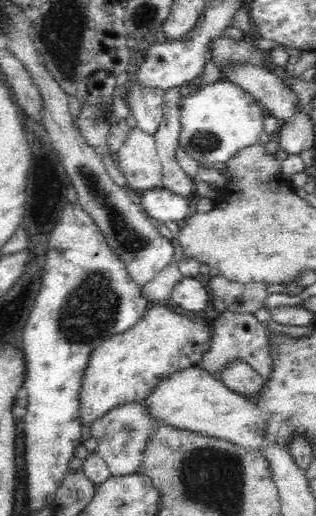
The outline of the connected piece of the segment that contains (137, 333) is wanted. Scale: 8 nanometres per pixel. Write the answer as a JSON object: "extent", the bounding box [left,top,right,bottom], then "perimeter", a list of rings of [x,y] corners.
{"extent":[79,304,210,426],"perimeter":[[[164,304],[149,305],[144,316],[133,328],[109,336],[91,352],[90,364],[82,376],[83,384],[79,392],[79,400],[81,401],[79,419],[82,420],[84,426],[91,426],[93,421],[104,416],[113,408],[130,401],[142,400],[162,377],[181,369],[197,366],[197,362],[201,360],[210,344],[210,328],[204,320],[192,320],[184,314],[170,310]]]}

